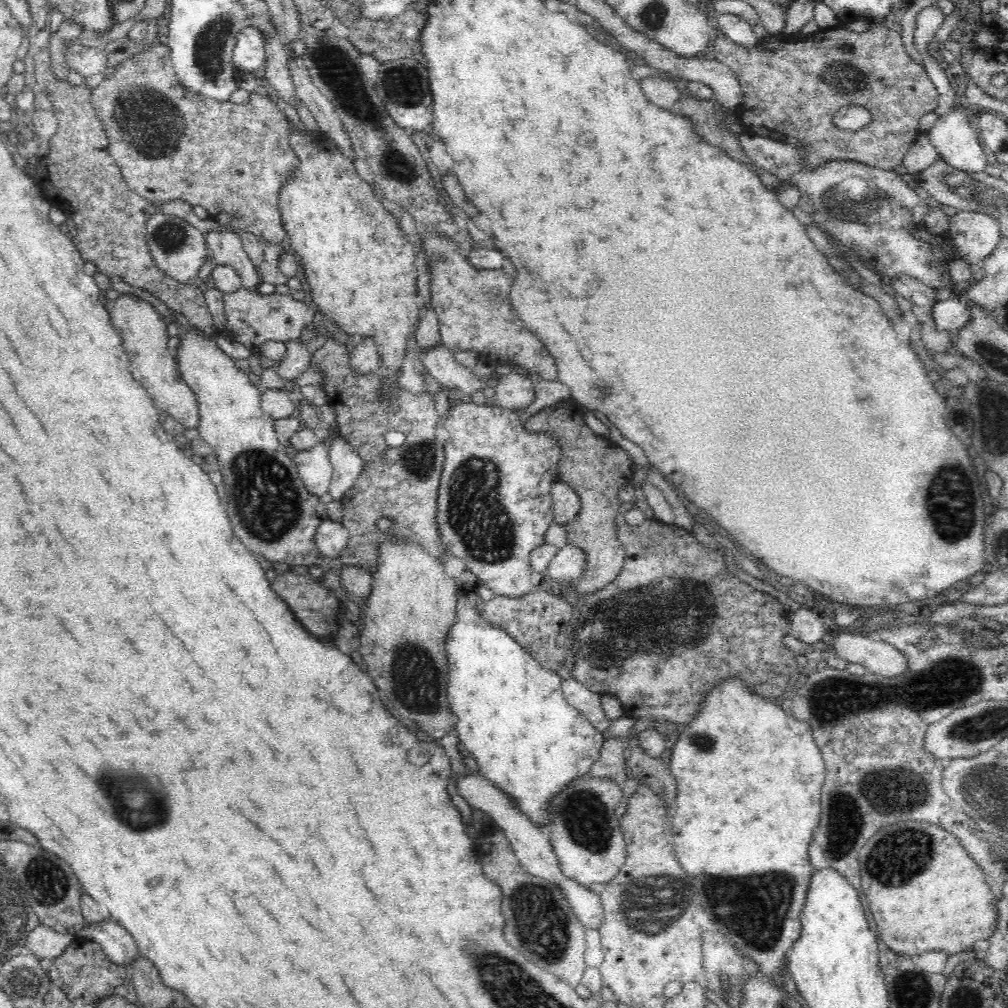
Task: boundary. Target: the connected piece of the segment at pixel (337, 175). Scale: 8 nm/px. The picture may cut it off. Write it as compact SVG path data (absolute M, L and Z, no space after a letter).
M292 123L290 146L300 157L301 166L280 190L280 212L292 252L304 268L313 303L324 318L338 324L344 334L356 340L371 338L377 346L379 368L384 368L384 374L380 374L383 381L378 386L381 400L392 404L396 400L396 390L401 388L398 378L410 348L408 338L418 330L421 315L416 302L415 248L405 239L396 218L384 208L372 186L359 176L354 161L346 158L324 134L298 130Z

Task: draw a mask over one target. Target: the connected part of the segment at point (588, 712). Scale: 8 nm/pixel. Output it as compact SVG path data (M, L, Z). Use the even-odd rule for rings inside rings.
M572 677L562 678L561 689L571 707L586 715L600 733L608 730L610 719L604 714L601 707L600 694L588 690L581 682Z

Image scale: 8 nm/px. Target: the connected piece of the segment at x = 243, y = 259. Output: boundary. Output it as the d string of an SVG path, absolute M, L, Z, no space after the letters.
M210 230L205 235L213 264L232 266L241 278L243 288L257 290L263 279L257 266L249 259L240 237L234 230Z

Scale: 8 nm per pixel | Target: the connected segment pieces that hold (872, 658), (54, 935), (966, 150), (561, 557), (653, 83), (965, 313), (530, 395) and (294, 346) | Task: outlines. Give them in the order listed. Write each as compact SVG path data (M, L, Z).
M847 629L836 630L831 652L854 664L861 664L872 674L896 678L910 670L908 657L888 642L868 638Z
M40 924L25 936L26 943L22 954L25 956L30 953L40 960L52 960L66 950L74 937L71 934L62 934L52 927Z
M959 105L950 109L947 114L936 121L928 131L931 145L938 152L939 158L946 162L952 169L958 169L968 173L981 173L989 165L985 156L984 147L979 141L976 126L972 127L970 118L972 114L965 112Z
M566 544L553 557L546 571L546 575L553 580L570 583L584 571L586 557L583 550L576 546Z
M655 73L642 80L642 88L648 100L658 108L670 110L672 114L679 114L679 101L683 96L676 85L674 80Z
M956 298L939 301L932 312L937 330L948 334L958 334L972 320L972 309L970 309L970 306L964 306Z
M500 371L495 388L494 403L502 408L521 412L534 402L535 390L528 376Z
M300 338L297 340L288 340L286 356L281 360L280 365L275 368L278 376L287 382L290 388L293 383L306 372L311 360L308 349L303 345Z

